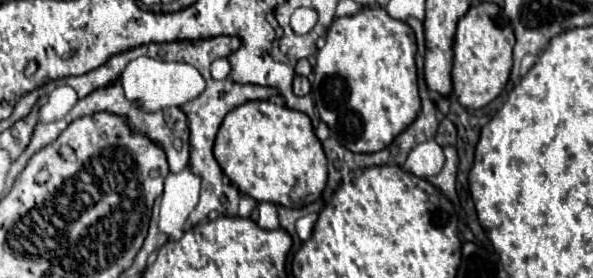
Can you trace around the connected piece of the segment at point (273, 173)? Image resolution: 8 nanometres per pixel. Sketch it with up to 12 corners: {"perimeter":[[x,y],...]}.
{"perimeter":[[271,101],[229,111],[213,151],[259,203],[301,209],[327,183],[311,119]]}

